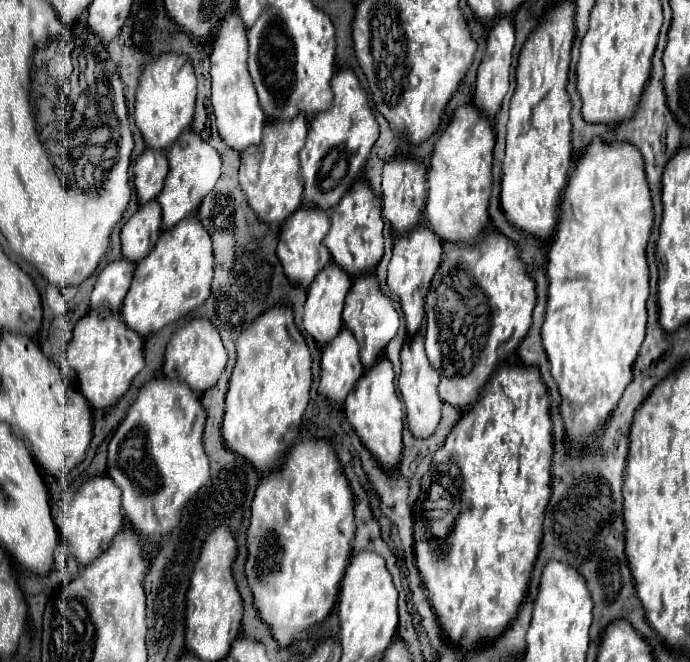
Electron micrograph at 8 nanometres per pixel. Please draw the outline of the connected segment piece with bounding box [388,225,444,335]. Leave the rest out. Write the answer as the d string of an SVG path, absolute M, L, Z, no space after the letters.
M418 225L416 229L412 229L412 233L408 233L408 237L400 237L394 243L392 259L388 265L388 287L400 301L400 307L402 307L404 317L406 317L408 335L418 333L424 327L426 293L428 293L430 281L440 265L442 251L444 249L442 249L440 237L436 237L436 233L432 233L432 229L428 229L426 225Z

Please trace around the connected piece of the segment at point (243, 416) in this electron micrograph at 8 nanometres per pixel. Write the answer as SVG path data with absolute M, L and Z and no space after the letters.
M276 305L256 317L256 321L252 321L252 325L238 337L236 353L238 357L232 369L232 377L228 381L230 385L226 391L226 407L220 433L228 449L240 453L256 469L260 469L260 473L266 473L266 469L274 469L274 465L284 459L284 451L288 451L298 437L302 415L310 397L312 357L302 333L294 325L292 311L288 311L284 305Z

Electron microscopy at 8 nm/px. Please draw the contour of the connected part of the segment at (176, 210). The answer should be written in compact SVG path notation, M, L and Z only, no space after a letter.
M192 129L184 131L178 137L178 141L174 141L174 145L168 149L166 157L170 163L170 171L168 171L168 177L164 181L162 193L158 195L158 203L162 207L162 223L164 223L162 229L170 229L186 215L192 215L198 209L202 197L214 187L216 179L220 177L218 151Z

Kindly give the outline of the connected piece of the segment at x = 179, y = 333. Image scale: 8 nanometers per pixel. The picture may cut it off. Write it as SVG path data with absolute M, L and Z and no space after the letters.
M194 317L172 333L172 337L166 345L164 373L168 377L182 379L184 383L190 385L192 391L202 395L204 391L208 391L210 387L216 385L216 381L220 379L220 375L226 367L226 361L228 361L226 347L222 345L218 329L212 325L212 321L208 317Z

